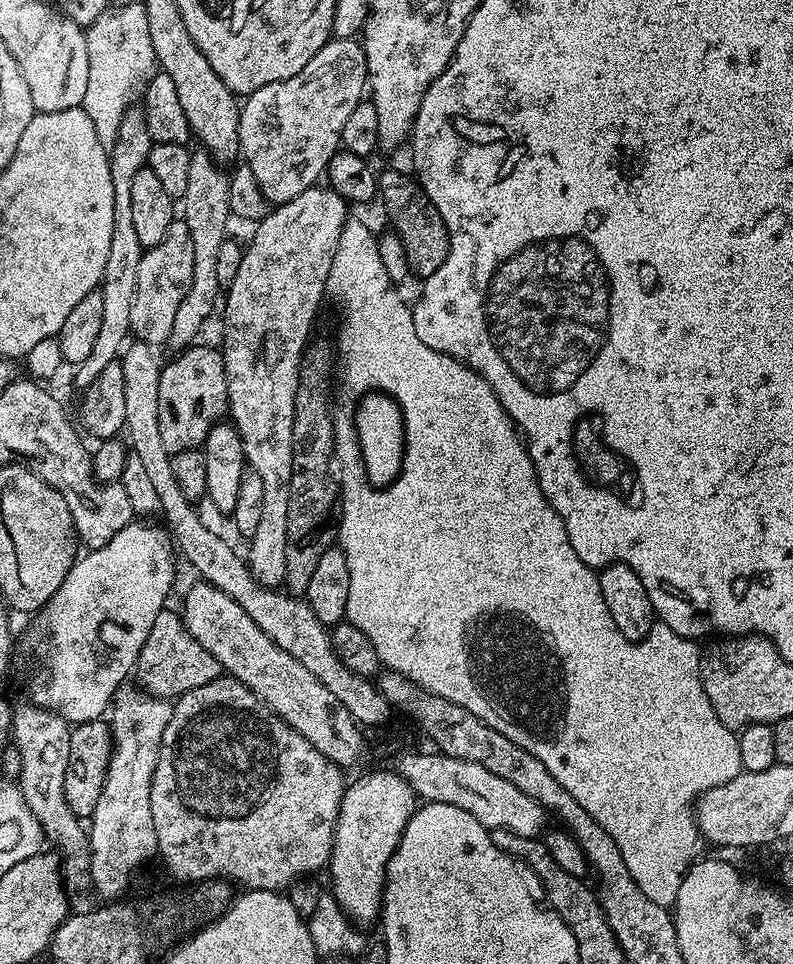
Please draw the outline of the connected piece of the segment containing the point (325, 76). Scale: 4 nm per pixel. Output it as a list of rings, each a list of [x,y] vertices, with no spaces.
[[[333,38],[306,62],[306,66],[302,66],[302,70],[298,70],[298,74],[294,74],[294,78],[270,82],[270,86],[247,93],[240,109],[240,156],[254,174],[269,205],[285,204],[308,188],[317,187],[319,180],[316,179],[327,173],[330,158],[341,151],[342,126],[346,126],[354,106],[365,99],[367,88],[368,67],[363,43],[356,38]]]

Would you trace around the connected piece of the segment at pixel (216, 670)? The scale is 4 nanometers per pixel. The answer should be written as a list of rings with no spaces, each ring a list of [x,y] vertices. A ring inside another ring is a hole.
[[[171,610],[158,614],[154,626],[150,626],[150,638],[146,638],[146,646],[142,646],[140,656],[136,660],[134,676],[139,687],[152,696],[171,701],[190,690],[198,690],[198,686],[206,686],[206,682],[214,682],[222,675],[218,658],[206,650],[206,646],[198,646],[195,638],[189,634],[183,619]]]

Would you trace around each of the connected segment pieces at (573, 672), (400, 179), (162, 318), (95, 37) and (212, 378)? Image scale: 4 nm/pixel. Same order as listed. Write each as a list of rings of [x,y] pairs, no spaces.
[[[350,218],[344,223],[342,238],[338,242],[338,250],[334,254],[334,262],[330,266],[326,296],[329,301],[333,300],[344,311],[344,325],[340,328],[338,360],[339,363],[340,360],[344,363],[344,372],[348,375],[348,392],[340,392],[337,396],[335,393],[334,396],[334,460],[338,465],[340,499],[344,501],[338,508],[338,520],[339,523],[342,522],[344,524],[348,524],[352,520],[353,530],[360,535],[361,542],[368,547],[368,552],[372,555],[372,560],[368,560],[364,564],[365,570],[372,575],[372,585],[365,592],[360,592],[360,590],[353,591],[350,597],[350,622],[354,626],[358,626],[358,630],[362,630],[362,634],[366,634],[366,638],[370,638],[370,642],[377,654],[380,655],[381,661],[385,665],[389,664],[393,668],[391,670],[393,673],[405,676],[408,680],[412,680],[419,685],[420,688],[425,688],[428,692],[434,692],[450,702],[470,710],[470,714],[474,714],[479,720],[486,722],[494,730],[498,730],[498,734],[506,734],[506,738],[510,738],[510,742],[514,742],[518,746],[522,746],[530,754],[534,754],[534,758],[538,758],[538,762],[542,762],[542,766],[546,766],[546,770],[550,770],[550,774],[554,774],[554,778],[558,778],[558,786],[562,786],[562,790],[566,790],[566,794],[570,794],[570,798],[574,798],[574,802],[578,802],[578,806],[582,806],[582,810],[586,810],[586,814],[590,814],[590,818],[594,818],[594,822],[598,822],[598,826],[602,826],[606,830],[606,834],[610,834],[610,838],[614,838],[616,845],[622,848],[622,859],[626,862],[626,870],[630,870],[630,878],[634,878],[634,882],[638,882],[638,890],[642,890],[642,894],[646,894],[646,898],[650,898],[650,902],[654,902],[663,908],[671,909],[678,898],[678,890],[682,886],[684,875],[688,873],[689,868],[696,863],[701,855],[700,844],[702,845],[702,835],[694,815],[694,805],[698,797],[703,792],[710,791],[711,788],[717,788],[726,782],[730,782],[742,771],[742,754],[738,754],[737,733],[725,726],[718,718],[718,714],[714,714],[714,706],[710,706],[710,698],[706,698],[706,690],[702,686],[702,678],[700,677],[700,657],[702,652],[699,647],[696,649],[697,641],[686,636],[679,636],[674,630],[670,630],[670,626],[666,626],[662,622],[653,623],[650,634],[644,640],[628,640],[622,634],[622,630],[618,630],[618,626],[614,626],[614,618],[610,618],[610,610],[602,598],[602,586],[600,585],[599,575],[593,569],[588,568],[586,562],[582,562],[582,558],[578,558],[578,554],[574,554],[574,546],[570,546],[570,538],[566,534],[564,517],[556,513],[554,506],[550,506],[550,502],[536,477],[534,462],[530,458],[525,441],[522,439],[516,425],[512,423],[512,419],[506,414],[502,402],[498,402],[492,387],[475,370],[462,363],[462,361],[455,360],[452,356],[442,354],[438,350],[430,350],[430,346],[426,346],[426,342],[422,342],[422,338],[418,338],[418,334],[414,334],[411,307],[400,300],[393,284],[388,280],[386,266],[382,264],[379,258],[377,237],[375,235],[372,236],[371,230],[362,221],[356,220],[356,218]]]
[[[391,168],[379,173],[377,189],[389,216],[394,218],[394,230],[405,247],[409,270],[417,278],[427,278],[434,274],[434,270],[438,270],[438,266],[442,266],[442,262],[446,262],[448,257],[449,232],[429,195],[415,177],[400,174]]]
[[[182,218],[173,219],[170,230],[166,230],[166,236],[158,246],[145,251],[142,262],[138,262],[138,286],[134,290],[134,306],[130,310],[131,335],[137,341],[149,346],[164,344],[174,330],[174,318],[177,317],[178,306],[182,303],[183,295],[190,290],[194,269],[194,247],[190,238],[190,230]]]
[[[130,2],[124,8],[113,7],[104,12],[93,24],[87,25],[86,51],[89,54],[89,77],[83,110],[90,114],[90,122],[94,122],[94,130],[98,134],[98,142],[104,136],[112,140],[112,120],[108,120],[108,128],[104,128],[104,100],[130,100],[132,79],[136,72],[157,71],[154,42],[150,40],[150,22],[146,18],[143,3]]]
[[[203,342],[187,347],[174,360],[160,369],[158,382],[158,425],[162,434],[162,443],[168,453],[185,452],[191,448],[199,449],[210,430],[228,412],[228,375],[224,358],[219,347],[207,348]]]

